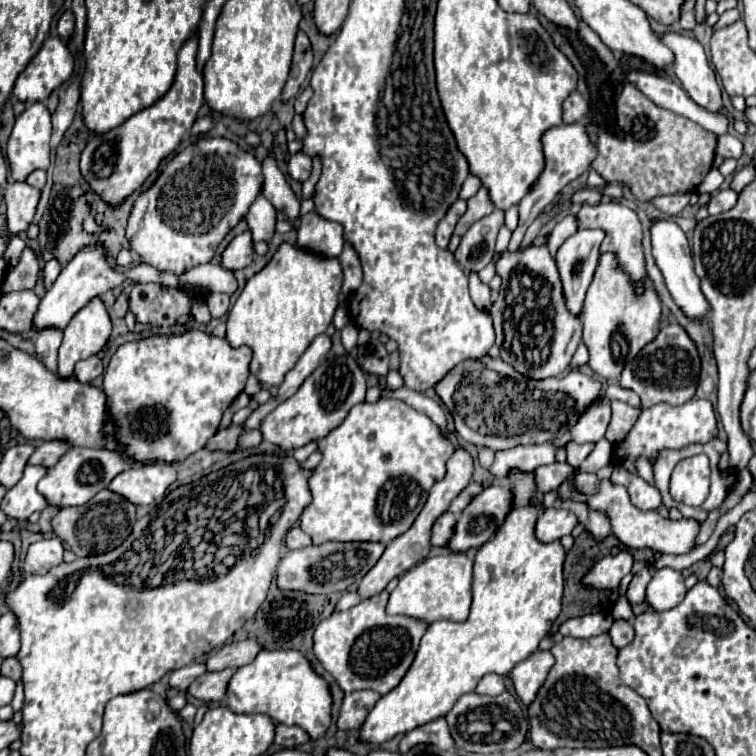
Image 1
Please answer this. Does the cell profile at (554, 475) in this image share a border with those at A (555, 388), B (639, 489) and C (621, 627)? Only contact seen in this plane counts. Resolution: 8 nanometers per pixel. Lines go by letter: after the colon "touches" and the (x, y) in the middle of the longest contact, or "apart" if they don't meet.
A: apart
B: apart
C: apart

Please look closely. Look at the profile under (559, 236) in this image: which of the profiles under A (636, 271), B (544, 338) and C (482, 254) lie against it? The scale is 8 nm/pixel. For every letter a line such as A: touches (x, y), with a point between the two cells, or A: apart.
A: touches (577, 219)
B: touches (550, 251)
C: apart

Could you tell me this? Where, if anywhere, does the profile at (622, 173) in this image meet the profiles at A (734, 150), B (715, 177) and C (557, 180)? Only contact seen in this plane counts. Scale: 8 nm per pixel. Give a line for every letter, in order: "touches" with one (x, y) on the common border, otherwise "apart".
A: touches (716, 145)
B: touches (703, 178)
C: touches (596, 155)

